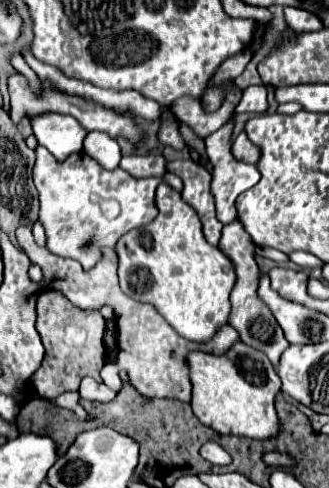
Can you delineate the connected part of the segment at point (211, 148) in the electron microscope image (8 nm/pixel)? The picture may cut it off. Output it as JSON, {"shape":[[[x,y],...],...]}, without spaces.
{"shape":[[[233,116],[217,130],[209,136],[209,140],[205,140],[205,146],[207,146],[207,156],[211,160],[211,164],[215,166],[213,168],[213,182],[211,182],[211,192],[215,196],[215,208],[217,208],[217,218],[221,224],[231,224],[235,218],[237,218],[237,208],[235,208],[235,198],[245,192],[247,188],[255,186],[261,178],[257,166],[251,166],[251,164],[245,164],[245,162],[239,162],[233,154],[231,154],[231,134],[233,134]]]}

